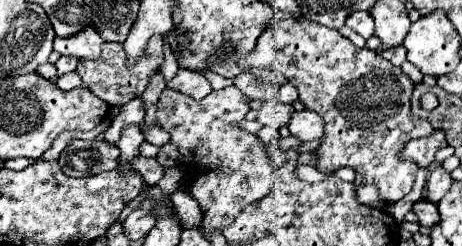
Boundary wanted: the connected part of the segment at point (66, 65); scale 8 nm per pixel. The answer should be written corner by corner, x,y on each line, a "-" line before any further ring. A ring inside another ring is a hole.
62,55
58,61
56,61
56,69
58,69
58,75
64,75
68,71
74,71
78,65
78,59
76,57
68,57
68,55

